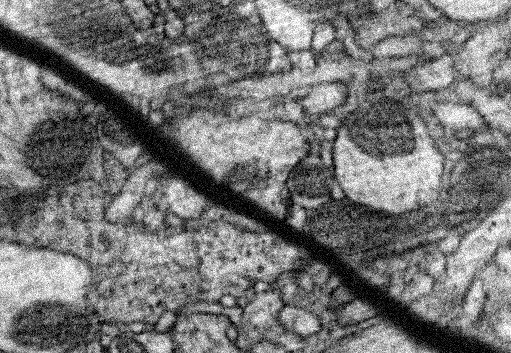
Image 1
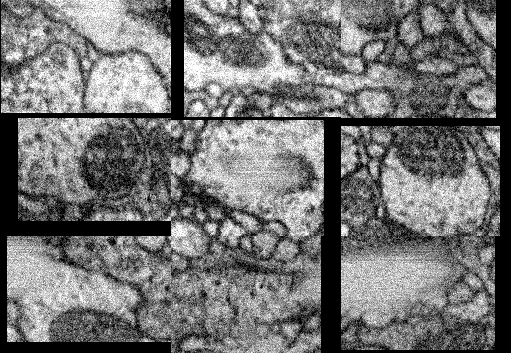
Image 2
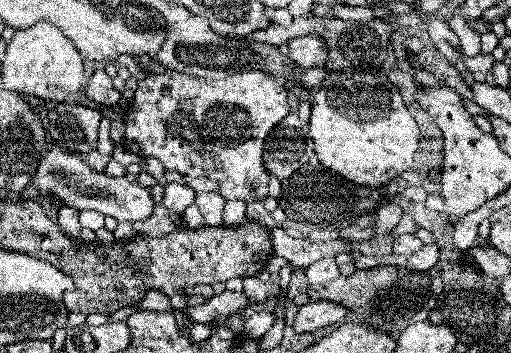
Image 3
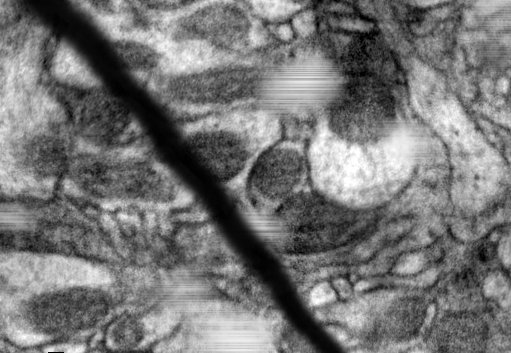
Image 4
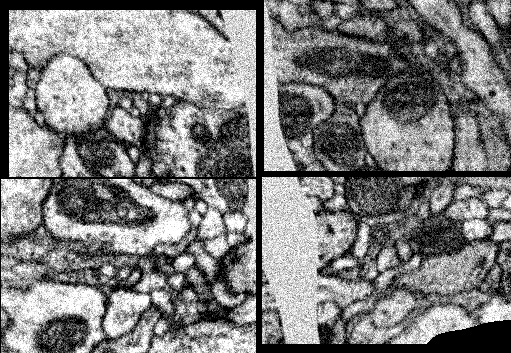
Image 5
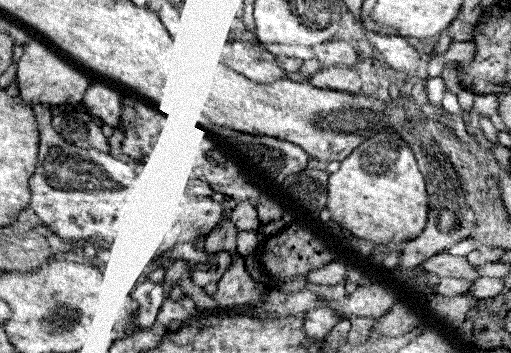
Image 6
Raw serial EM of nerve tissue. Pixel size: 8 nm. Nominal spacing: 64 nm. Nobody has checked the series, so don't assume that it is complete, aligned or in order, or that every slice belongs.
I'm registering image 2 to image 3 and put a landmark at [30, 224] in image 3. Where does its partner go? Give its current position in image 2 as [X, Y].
[113, 243]

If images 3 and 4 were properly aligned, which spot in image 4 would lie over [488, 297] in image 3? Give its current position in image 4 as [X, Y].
[480, 323]

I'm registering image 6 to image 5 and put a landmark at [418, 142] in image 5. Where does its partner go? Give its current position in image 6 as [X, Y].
[388, 194]

